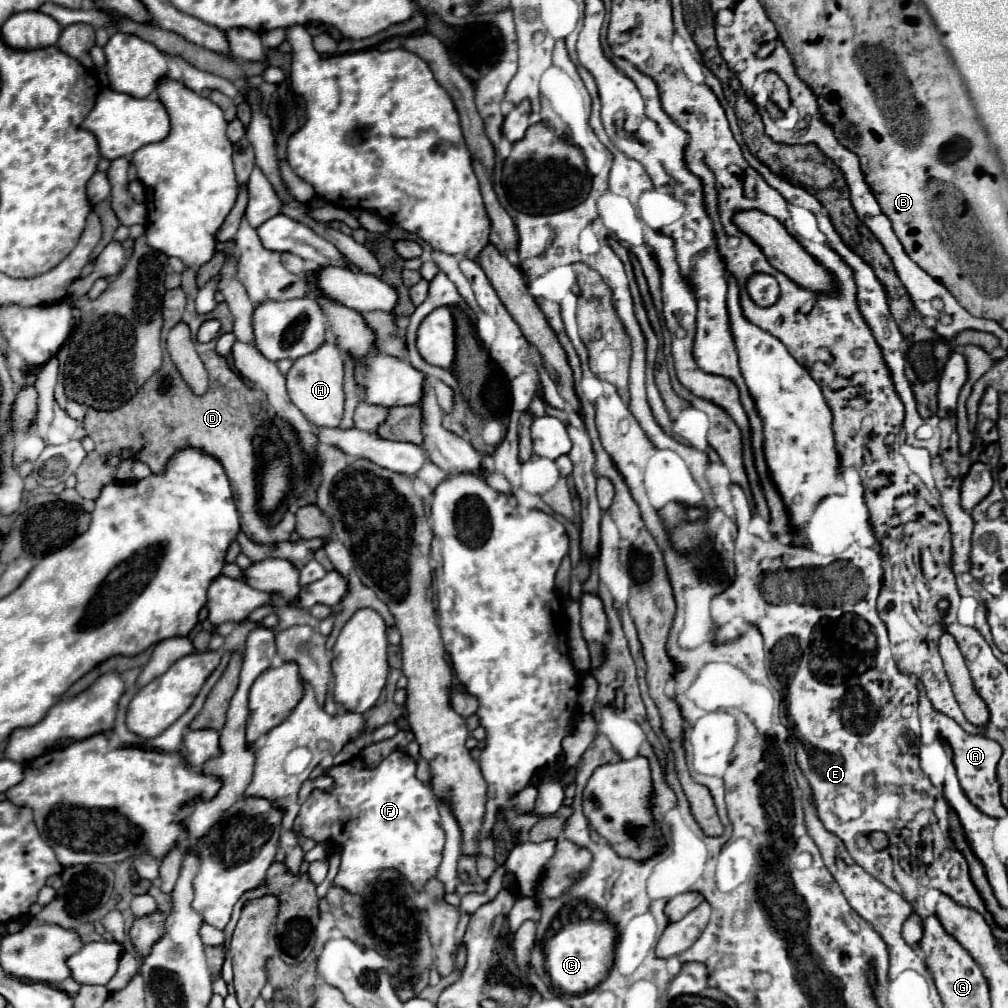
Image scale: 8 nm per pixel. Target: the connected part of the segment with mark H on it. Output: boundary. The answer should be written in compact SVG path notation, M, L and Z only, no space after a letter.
M325 342L315 352L301 356L293 362L287 372L287 392L293 404L305 414L305 418L315 426L335 428L343 416L343 354L335 342Z

